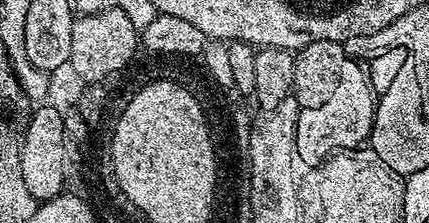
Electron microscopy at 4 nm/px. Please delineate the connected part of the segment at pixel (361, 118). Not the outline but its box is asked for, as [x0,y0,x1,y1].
[296,59,374,168]

